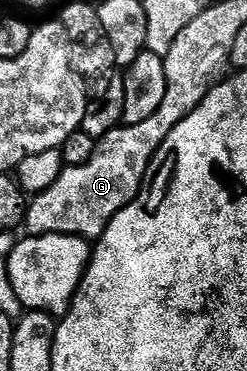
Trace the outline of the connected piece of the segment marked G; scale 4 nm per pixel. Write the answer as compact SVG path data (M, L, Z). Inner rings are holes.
M166 56L164 60L167 87L164 101L156 108L155 115L142 124L120 124L103 138L97 139L94 155L88 164L65 167L49 188L35 193L26 208L24 230L27 235L37 236L51 231L72 234L79 229L77 226L83 226L101 236L106 231L106 225L142 191L142 184L150 172L150 161L164 144L168 132L172 132L180 120L199 106L208 88L206 70L202 70L202 74L198 74L198 70L194 70L194 74L178 74L178 66L170 66L170 59ZM142 125L146 126L146 130L142 130Z

